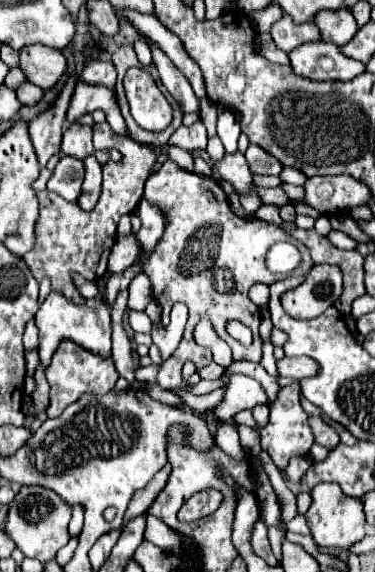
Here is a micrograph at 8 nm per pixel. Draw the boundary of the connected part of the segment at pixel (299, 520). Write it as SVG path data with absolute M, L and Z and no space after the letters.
M296 515L288 525L286 525L286 529L288 531L292 531L292 533L300 533L300 535L310 535L310 529L308 529L308 525L306 525L306 519L304 519L304 515Z

